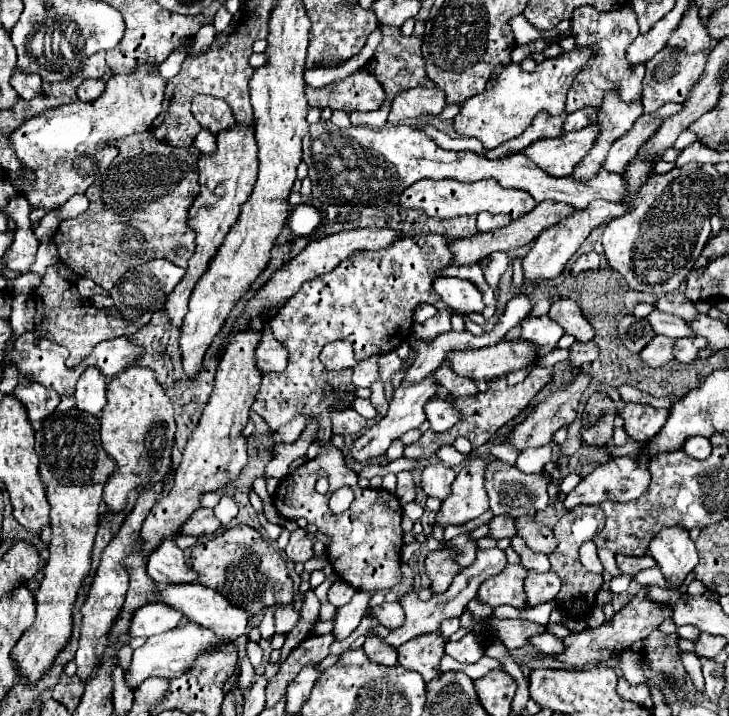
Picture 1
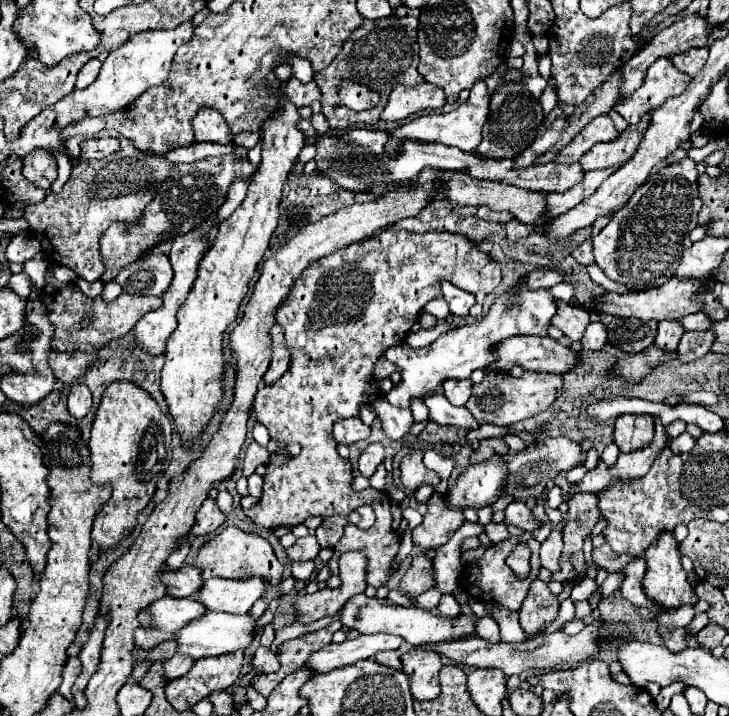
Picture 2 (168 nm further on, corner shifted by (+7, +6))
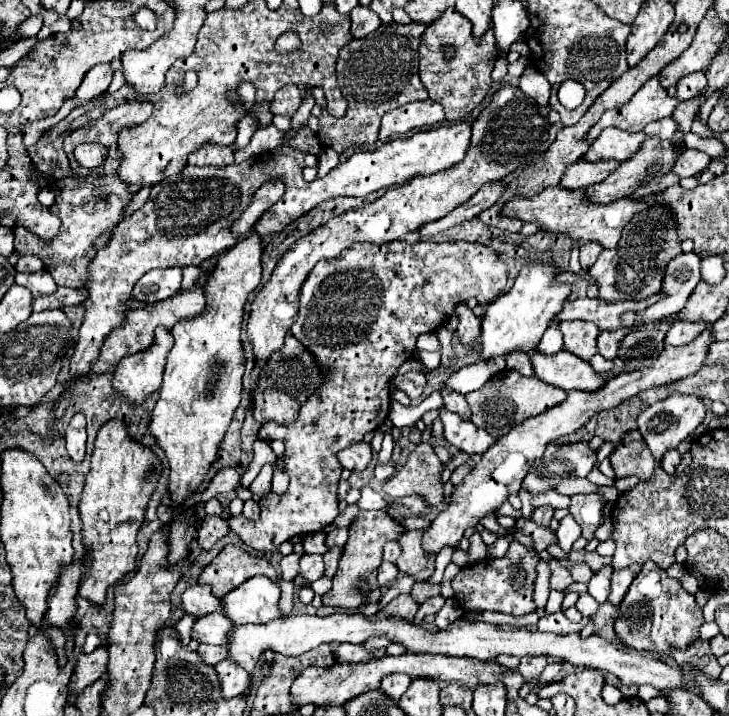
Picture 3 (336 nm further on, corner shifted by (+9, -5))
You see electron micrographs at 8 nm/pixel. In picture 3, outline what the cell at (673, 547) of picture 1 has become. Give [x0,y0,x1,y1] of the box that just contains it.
[615,561,703,657]

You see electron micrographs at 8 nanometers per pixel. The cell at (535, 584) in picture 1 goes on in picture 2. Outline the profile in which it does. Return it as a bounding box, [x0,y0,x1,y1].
[519,580,559,634]

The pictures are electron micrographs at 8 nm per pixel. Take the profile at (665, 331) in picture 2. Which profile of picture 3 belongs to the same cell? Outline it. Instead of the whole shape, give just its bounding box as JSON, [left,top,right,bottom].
[665,321,705,345]

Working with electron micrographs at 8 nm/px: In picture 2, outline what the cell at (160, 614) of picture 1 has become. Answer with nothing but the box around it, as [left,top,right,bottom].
[137,596,205,634]

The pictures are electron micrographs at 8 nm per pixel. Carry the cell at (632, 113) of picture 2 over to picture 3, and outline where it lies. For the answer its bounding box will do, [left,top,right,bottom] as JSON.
[587,77,679,143]

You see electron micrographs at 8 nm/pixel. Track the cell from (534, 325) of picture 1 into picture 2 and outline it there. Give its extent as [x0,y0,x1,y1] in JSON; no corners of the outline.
[385,288,555,408]

